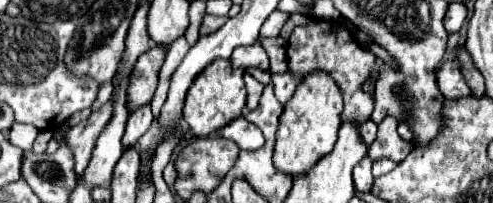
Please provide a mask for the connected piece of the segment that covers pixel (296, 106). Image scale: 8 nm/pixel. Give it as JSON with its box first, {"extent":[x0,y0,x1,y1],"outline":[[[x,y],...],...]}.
{"extent":[273,71,341,177],"outline":[[[315,71],[315,75],[307,75],[307,79],[301,79],[295,95],[289,99],[279,119],[277,143],[273,151],[275,169],[297,177],[301,173],[307,173],[311,167],[317,165],[319,159],[331,153],[337,141],[337,131],[341,127],[341,111],[341,91],[339,87],[335,87],[335,81],[329,75],[323,75],[323,71]]]}

